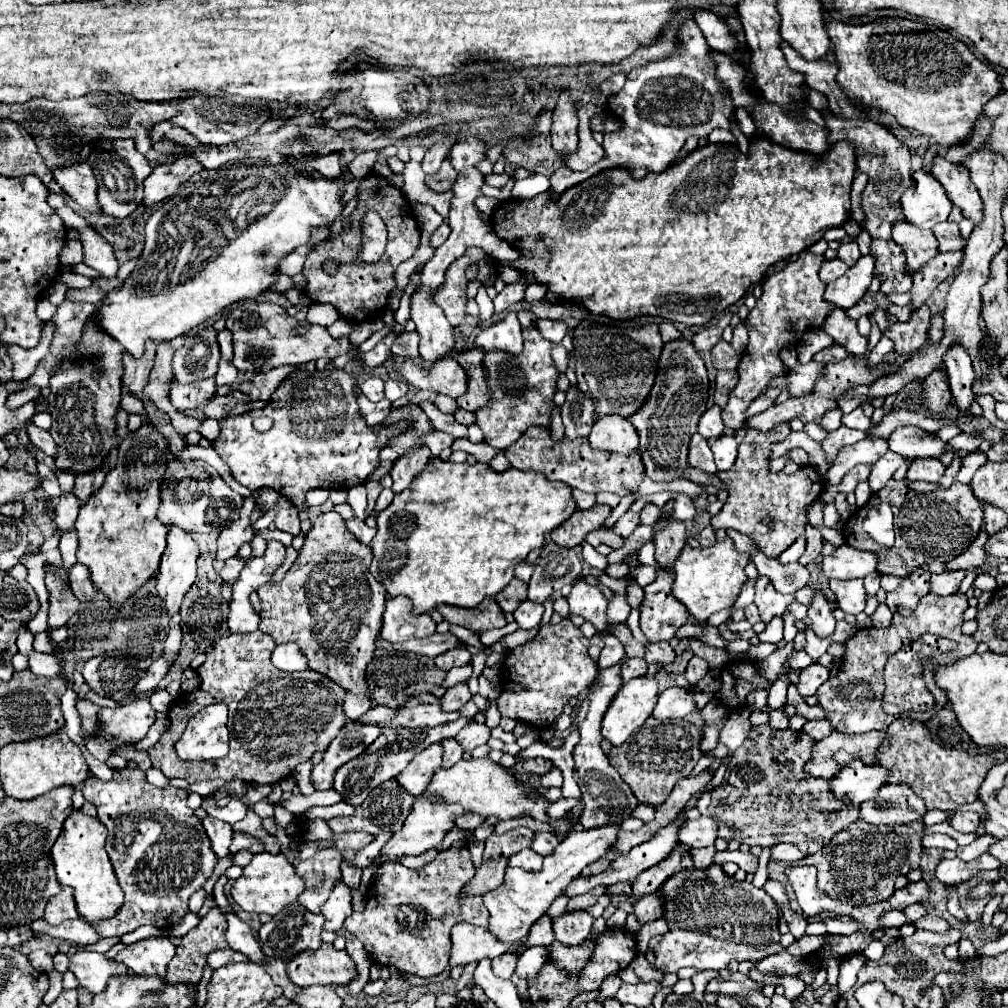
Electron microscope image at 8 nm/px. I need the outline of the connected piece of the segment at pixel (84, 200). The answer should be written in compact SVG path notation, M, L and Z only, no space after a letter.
M71 164L53 172L55 180L67 196L71 196L85 212L99 214L101 204L97 202L97 178L89 164Z

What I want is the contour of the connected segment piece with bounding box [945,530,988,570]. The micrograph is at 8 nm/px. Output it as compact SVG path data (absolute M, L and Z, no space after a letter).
M981 530L977 538L971 542L971 546L967 548L965 554L961 554L959 558L953 558L949 562L945 562L947 570L971 570L971 568L979 568L985 564L987 554L983 554L983 546L988 540L988 534L985 530Z

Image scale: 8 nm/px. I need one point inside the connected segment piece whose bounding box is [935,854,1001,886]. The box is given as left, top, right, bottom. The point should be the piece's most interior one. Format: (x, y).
(950, 872)

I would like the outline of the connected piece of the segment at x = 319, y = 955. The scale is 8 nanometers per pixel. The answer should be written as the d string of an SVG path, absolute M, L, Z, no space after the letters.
M323 944L319 950L305 950L299 958L287 962L287 974L293 984L305 986L347 986L357 978L355 962L345 950Z

